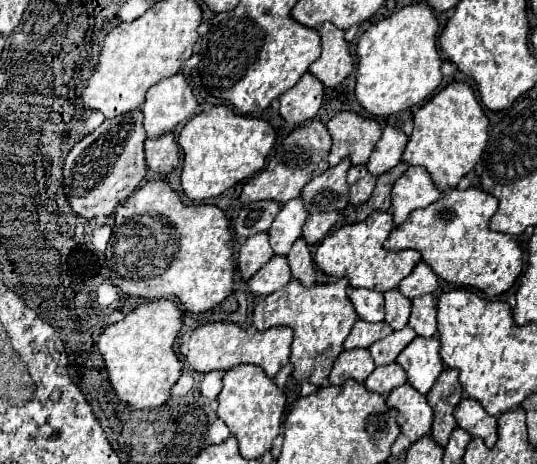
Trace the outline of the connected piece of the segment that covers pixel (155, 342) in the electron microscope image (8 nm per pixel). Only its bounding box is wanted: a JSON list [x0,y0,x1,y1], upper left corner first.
[98,299,182,409]

